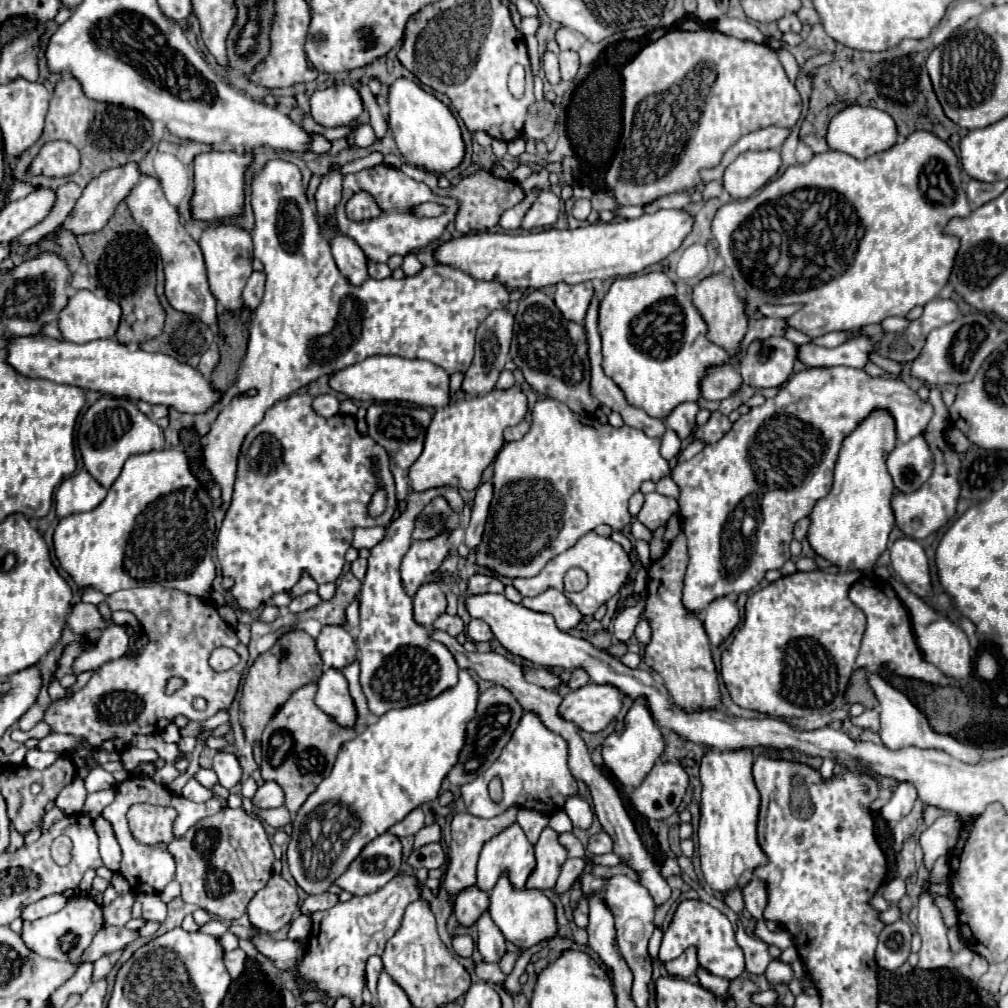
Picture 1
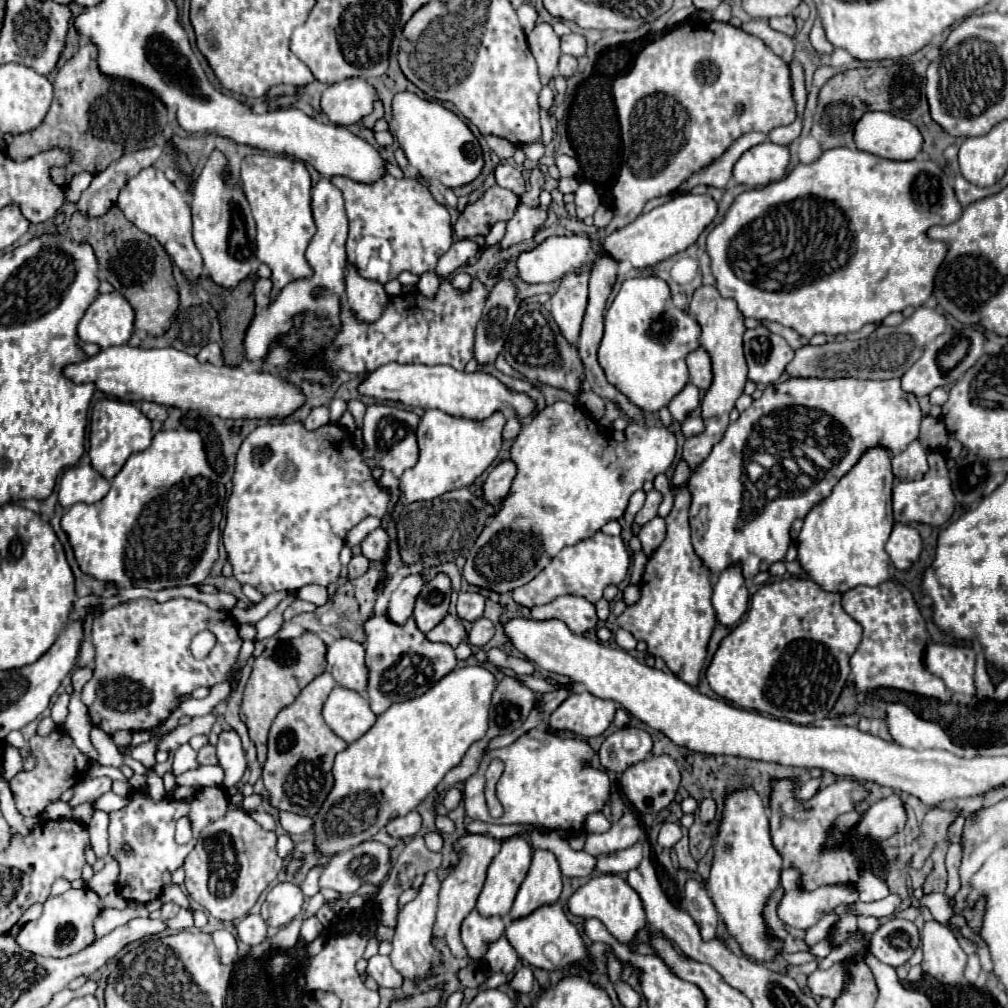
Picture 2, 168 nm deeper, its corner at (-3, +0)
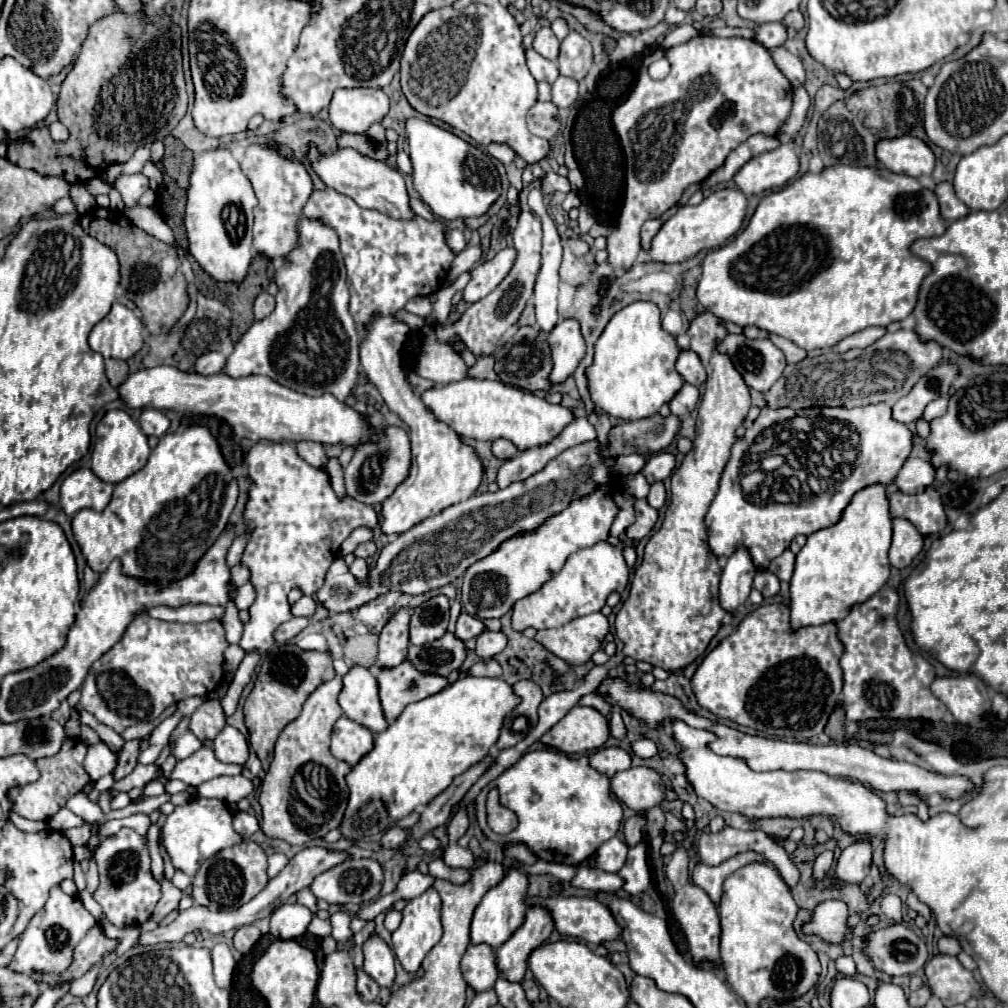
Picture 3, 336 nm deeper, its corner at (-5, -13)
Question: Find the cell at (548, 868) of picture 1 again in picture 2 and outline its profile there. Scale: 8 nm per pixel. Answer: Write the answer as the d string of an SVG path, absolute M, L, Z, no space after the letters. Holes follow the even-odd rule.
M535 850L527 878L523 880L509 912L509 920L519 920L541 906L555 904L561 896L561 888L561 870L553 852Z

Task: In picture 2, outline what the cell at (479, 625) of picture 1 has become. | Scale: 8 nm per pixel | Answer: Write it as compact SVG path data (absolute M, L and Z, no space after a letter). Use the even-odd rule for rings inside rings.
M479 618L473 622L473 628L469 632L469 644L473 646L485 646L493 638L493 622L487 618Z

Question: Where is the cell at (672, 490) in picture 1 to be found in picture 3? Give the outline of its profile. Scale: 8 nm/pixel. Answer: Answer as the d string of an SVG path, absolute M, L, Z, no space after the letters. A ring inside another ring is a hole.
M653 483L653 485L651 485L651 491L649 491L649 495L647 495L649 505L655 507L655 509L661 509L661 507L665 505L665 499L667 499L667 495L665 495L663 483Z

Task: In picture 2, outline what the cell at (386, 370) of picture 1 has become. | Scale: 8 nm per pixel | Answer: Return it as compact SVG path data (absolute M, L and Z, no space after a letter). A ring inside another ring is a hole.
M389 362L377 368L375 372L371 372L359 386L359 392L373 396L377 400L379 398L395 400L407 406L419 406L423 410L437 408L445 414L467 420L485 420L493 412L505 412L505 410L515 412L517 418L525 418L535 412L535 400L529 394L507 388L499 378L485 372L459 372L453 366L445 366L445 364L425 366L425 364Z

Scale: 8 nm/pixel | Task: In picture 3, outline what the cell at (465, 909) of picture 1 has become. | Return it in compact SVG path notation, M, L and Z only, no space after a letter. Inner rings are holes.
M471 943L463 955L461 971L463 971L465 981L475 991L491 989L499 977L493 947L485 947L485 943L479 943L479 945Z

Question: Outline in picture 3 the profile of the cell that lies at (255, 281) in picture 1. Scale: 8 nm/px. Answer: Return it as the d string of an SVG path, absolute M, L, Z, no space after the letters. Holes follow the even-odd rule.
M263 291L257 299L255 299L255 319L265 319L267 315L273 313L273 307L275 307L275 297L269 295L267 291Z

